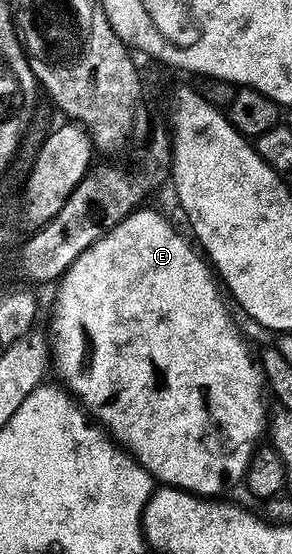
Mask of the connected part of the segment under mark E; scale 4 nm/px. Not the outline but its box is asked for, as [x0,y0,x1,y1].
[51,209,267,500]

